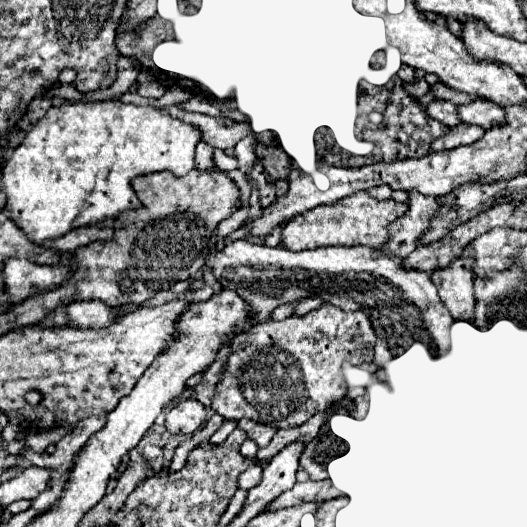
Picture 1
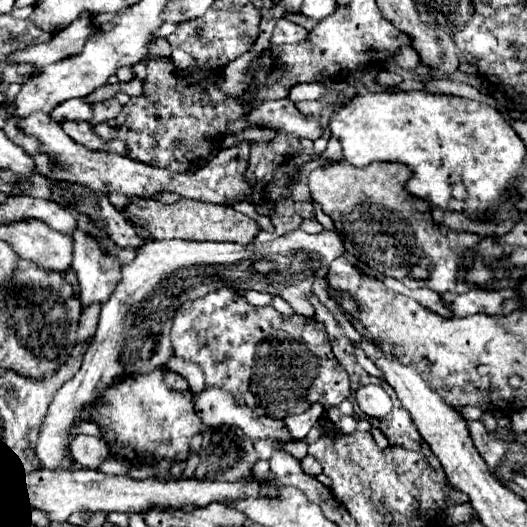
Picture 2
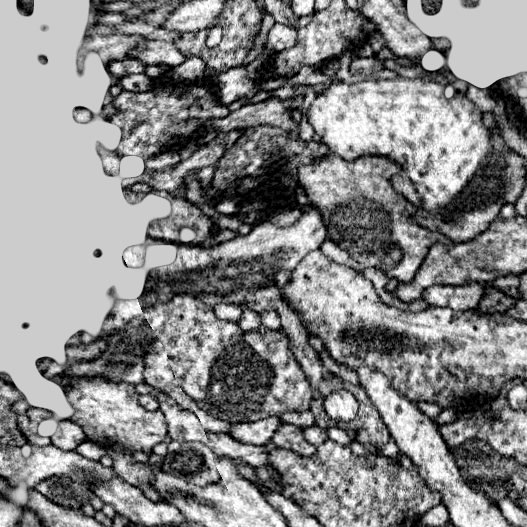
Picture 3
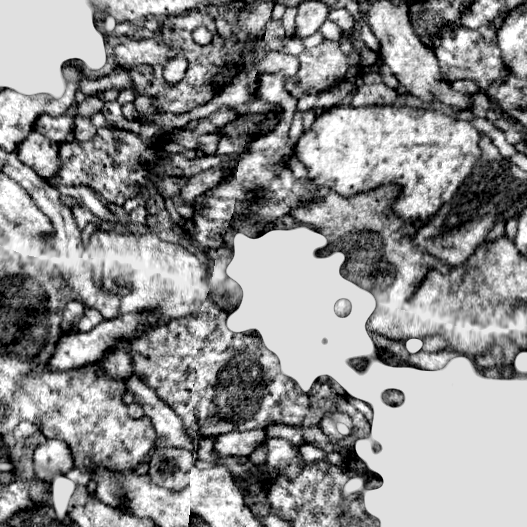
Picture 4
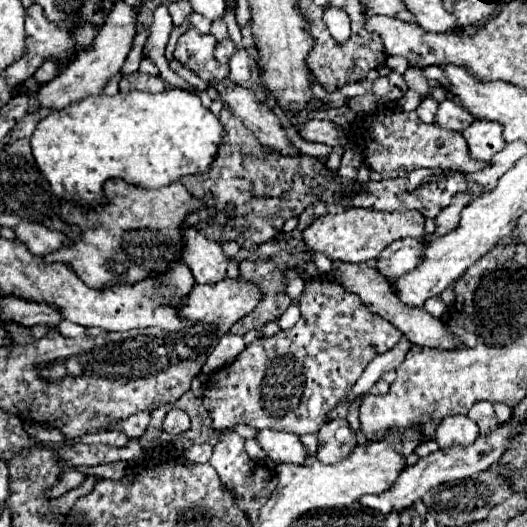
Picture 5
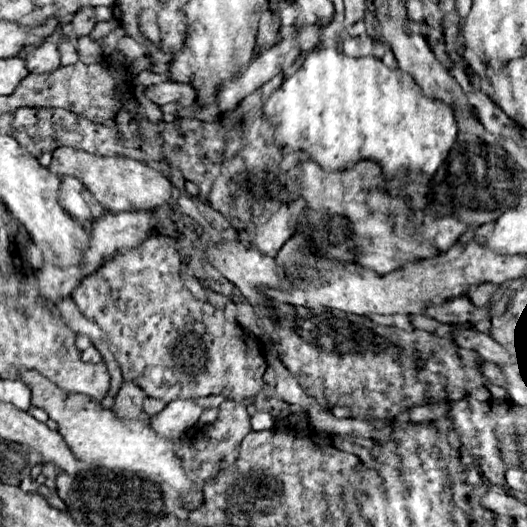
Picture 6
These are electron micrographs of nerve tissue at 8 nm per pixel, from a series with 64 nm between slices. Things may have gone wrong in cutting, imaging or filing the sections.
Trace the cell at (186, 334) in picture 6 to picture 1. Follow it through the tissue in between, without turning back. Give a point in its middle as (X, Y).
(278, 374)

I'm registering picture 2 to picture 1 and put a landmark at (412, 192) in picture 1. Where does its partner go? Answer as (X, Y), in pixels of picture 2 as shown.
(134, 189)

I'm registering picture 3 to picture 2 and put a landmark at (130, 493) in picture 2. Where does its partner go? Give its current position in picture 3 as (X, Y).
(100, 473)

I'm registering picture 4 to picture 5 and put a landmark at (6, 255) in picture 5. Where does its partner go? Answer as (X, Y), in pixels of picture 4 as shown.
(491, 267)

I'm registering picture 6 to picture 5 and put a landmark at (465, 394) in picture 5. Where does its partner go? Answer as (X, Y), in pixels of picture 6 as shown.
(4, 358)

